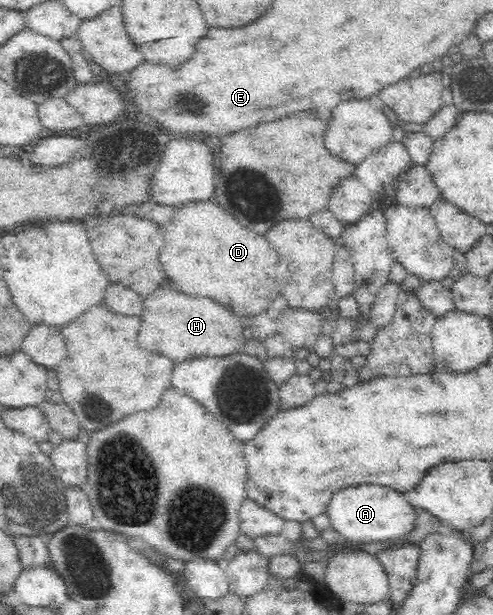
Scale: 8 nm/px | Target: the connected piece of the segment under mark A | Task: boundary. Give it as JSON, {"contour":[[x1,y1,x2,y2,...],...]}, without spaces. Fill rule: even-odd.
{"contour":[[360,484,340,490,330,499,327,513,332,527,346,539,356,543,402,542,416,526,416,510,402,492,382,484]]}

